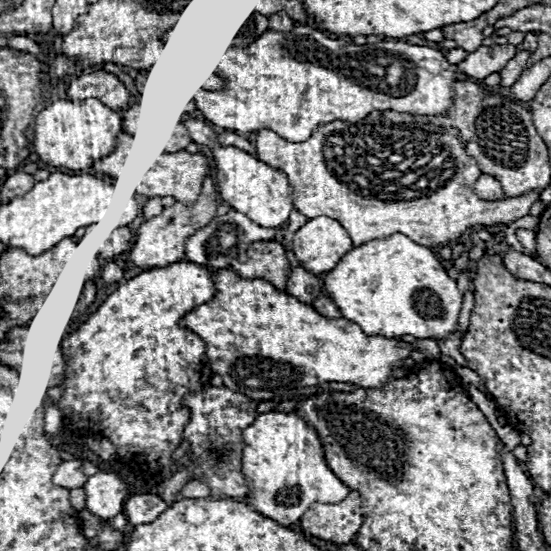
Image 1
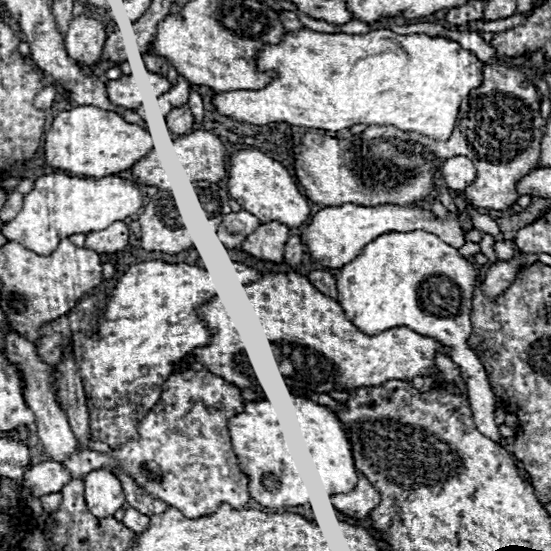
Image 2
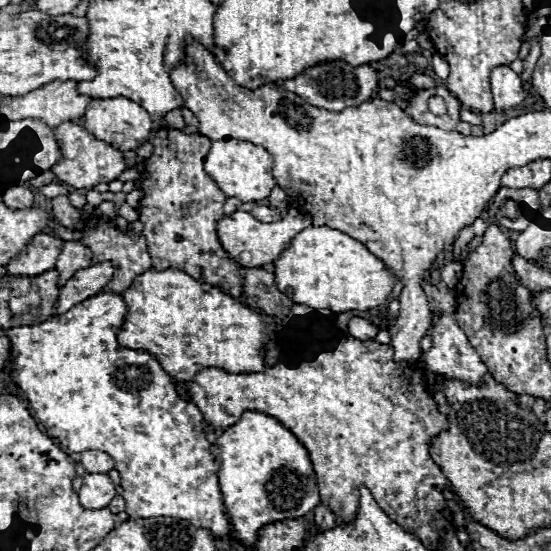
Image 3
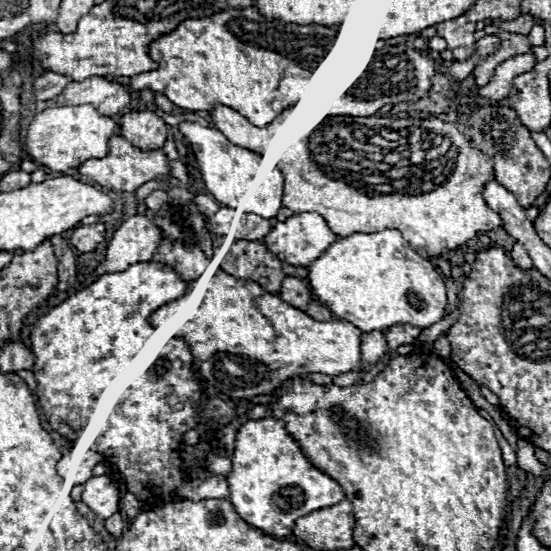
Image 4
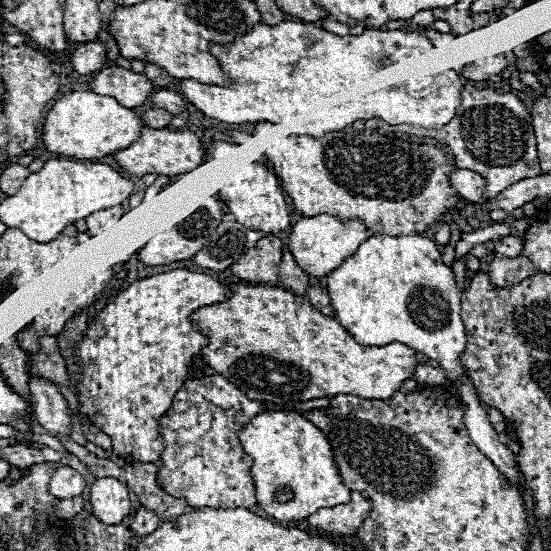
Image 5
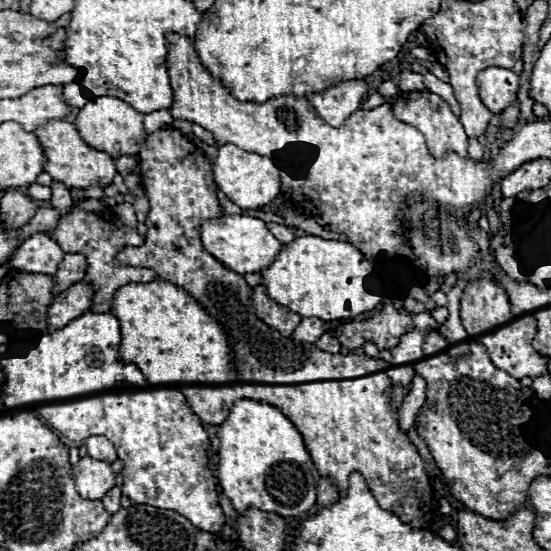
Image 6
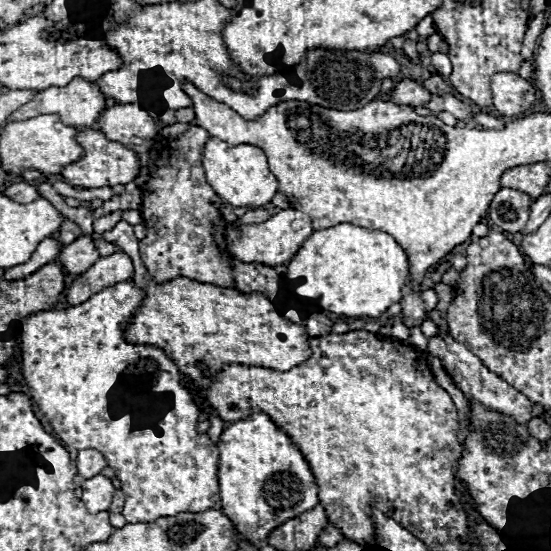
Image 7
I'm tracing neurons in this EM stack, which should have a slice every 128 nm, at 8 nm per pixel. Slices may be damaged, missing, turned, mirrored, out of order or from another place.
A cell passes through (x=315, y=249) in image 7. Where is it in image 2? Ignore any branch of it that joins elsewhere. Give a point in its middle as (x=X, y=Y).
(x=416, y=280)

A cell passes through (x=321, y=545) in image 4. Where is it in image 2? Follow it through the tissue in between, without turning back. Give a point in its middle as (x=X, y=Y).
(x=360, y=503)

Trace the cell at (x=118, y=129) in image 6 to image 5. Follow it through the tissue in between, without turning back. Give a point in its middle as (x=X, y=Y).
(x=157, y=118)

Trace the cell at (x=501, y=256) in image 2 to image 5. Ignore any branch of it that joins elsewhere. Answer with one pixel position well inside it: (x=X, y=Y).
(x=510, y=247)

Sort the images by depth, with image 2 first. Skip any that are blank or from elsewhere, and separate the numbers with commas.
2, 5, 1, 4, 7, 3, 6

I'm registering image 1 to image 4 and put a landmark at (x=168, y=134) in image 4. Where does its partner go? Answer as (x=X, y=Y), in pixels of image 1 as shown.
(x=189, y=145)

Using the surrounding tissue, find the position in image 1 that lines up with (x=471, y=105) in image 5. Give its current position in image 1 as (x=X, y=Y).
(x=479, y=104)

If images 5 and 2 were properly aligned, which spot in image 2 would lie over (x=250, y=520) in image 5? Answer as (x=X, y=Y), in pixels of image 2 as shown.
(x=235, y=514)

